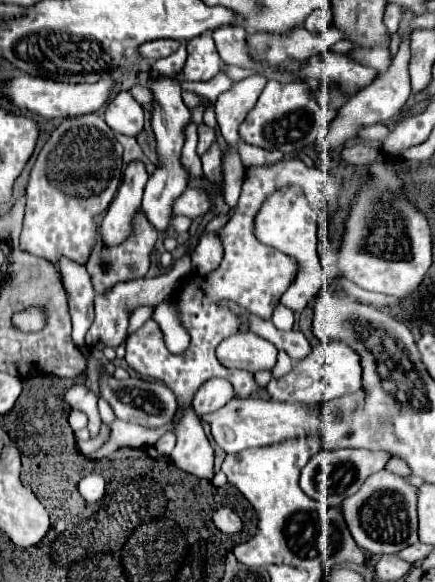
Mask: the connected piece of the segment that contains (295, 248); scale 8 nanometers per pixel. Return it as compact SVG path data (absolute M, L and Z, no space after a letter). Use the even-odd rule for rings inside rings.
M296 187L276 191L262 205L256 217L254 233L264 245L270 245L286 255L292 255L300 263L300 273L296 275L290 289L282 295L280 303L294 313L302 313L308 307L308 303L314 301L324 289L324 277L322 277L322 267L318 259L318 221L316 221L314 209L308 205L304 195Z

